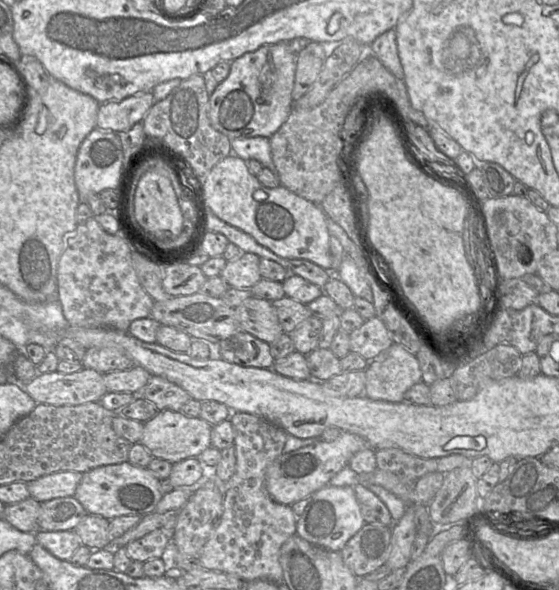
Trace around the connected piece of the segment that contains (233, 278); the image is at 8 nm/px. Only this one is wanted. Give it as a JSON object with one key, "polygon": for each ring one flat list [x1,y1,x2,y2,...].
{"polygon":[[245,252,239,259,227,261,220,276,230,288,251,289,262,279,259,269,260,259,254,253]]}

